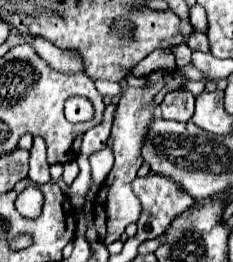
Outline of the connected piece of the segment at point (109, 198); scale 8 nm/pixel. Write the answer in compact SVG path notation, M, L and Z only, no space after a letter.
M157 71L157 73L151 73L149 75L149 85L143 87L143 89L135 89L135 87L129 87L121 99L119 99L119 105L117 105L117 117L113 121L113 129L111 129L111 151L115 155L115 165L109 173L109 177L105 179L105 185L99 189L97 193L97 201L95 201L95 207L93 207L93 215L95 215L95 227L97 227L97 237L101 243L109 245L113 241L117 241L125 227L129 223L135 223L141 215L141 203L139 199L133 195L131 191L131 181L137 177L137 171L139 167L143 165L143 159L141 159L141 145L143 145L143 139L145 139L145 129L149 127L151 119L153 119L153 107L151 107L151 101L153 97L165 87L167 83L167 77L171 75L171 71Z

